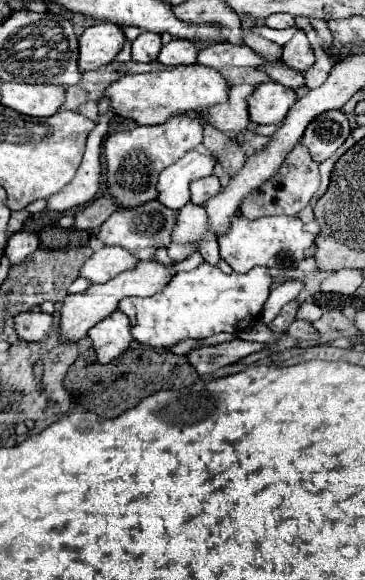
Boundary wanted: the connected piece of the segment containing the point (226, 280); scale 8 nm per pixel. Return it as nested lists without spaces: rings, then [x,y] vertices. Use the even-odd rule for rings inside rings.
[[[204,262],[196,270],[178,272],[162,292],[148,298],[124,298],[118,304],[118,308],[130,318],[134,340],[152,348],[172,348],[186,338],[204,340],[220,332],[240,332],[248,328],[252,322],[260,318],[260,312],[264,302],[268,300],[270,288],[272,288],[272,276],[268,268],[252,268],[246,274],[238,274],[238,272],[224,274],[218,266],[210,266]]]

